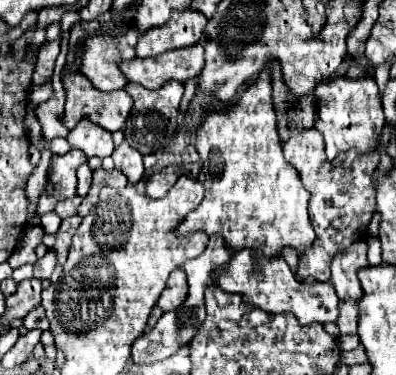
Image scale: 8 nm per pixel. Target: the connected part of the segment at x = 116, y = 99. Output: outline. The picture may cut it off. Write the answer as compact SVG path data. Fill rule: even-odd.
M66 73L62 77L64 89L66 89L66 109L64 109L64 119L62 123L68 129L74 129L76 123L82 117L88 117L90 121L94 121L96 125L108 129L108 131L118 131L124 127L128 115L130 115L130 107L132 107L132 99L124 89L118 89L114 93L102 93L98 91L86 77L82 77L80 73Z

